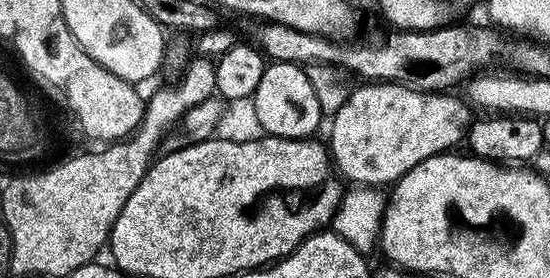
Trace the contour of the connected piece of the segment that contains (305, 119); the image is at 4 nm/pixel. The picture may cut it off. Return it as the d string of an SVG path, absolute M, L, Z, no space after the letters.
M272 61L265 66L254 100L263 133L273 138L310 138L316 133L314 130L319 121L325 118L321 104L317 104L317 95L313 93L313 84L309 84L306 69L291 62Z

